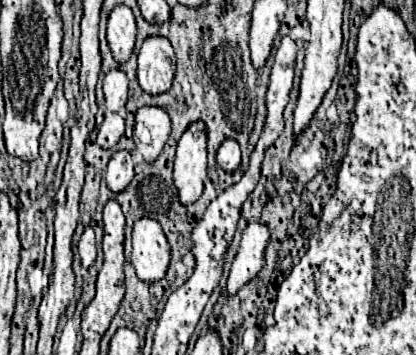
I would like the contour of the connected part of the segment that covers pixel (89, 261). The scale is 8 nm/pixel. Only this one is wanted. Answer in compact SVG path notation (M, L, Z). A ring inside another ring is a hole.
M86 226L84 228L84 234L78 242L78 254L82 258L82 266L84 268L90 268L96 260L96 244L94 244L94 230L92 226Z

